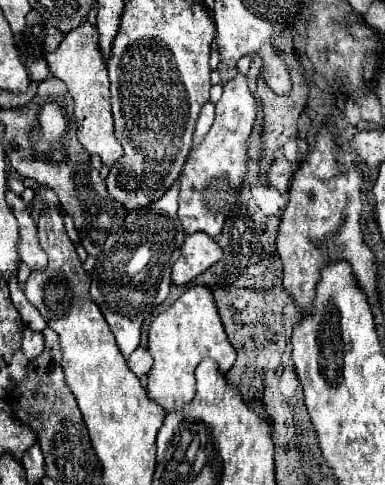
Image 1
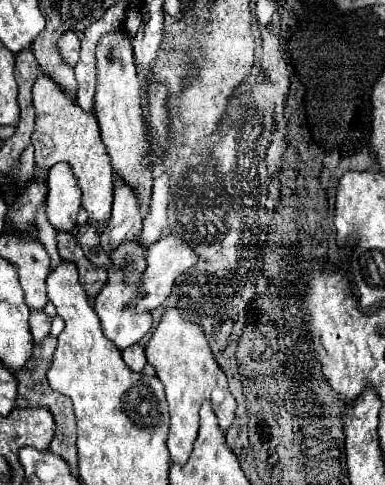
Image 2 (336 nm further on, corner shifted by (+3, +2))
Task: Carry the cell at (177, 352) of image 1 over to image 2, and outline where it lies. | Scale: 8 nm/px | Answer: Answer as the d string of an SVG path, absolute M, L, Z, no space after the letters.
M169 308L157 330L153 332L149 344L145 346L147 362L157 370L157 378L165 386L165 396L169 402L169 416L171 416L171 428L169 428L169 452L171 460L177 464L185 464L193 442L197 438L197 422L199 422L199 408L203 400L211 400L215 414L219 418L219 426L227 430L235 418L235 398L229 392L227 378L219 364L215 362L209 342L203 334L203 328L195 322L189 322L181 316L177 308Z

